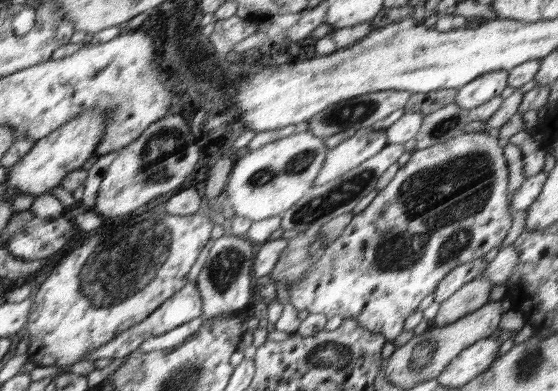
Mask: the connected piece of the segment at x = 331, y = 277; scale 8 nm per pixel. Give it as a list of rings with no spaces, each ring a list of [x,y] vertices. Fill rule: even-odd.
[[[463,133],[451,138],[443,144],[429,146],[429,148],[416,149],[411,152],[411,157],[406,165],[399,167],[391,182],[380,190],[372,202],[360,212],[354,214],[351,222],[339,235],[337,241],[324,248],[321,258],[301,275],[301,281],[293,283],[289,289],[290,302],[298,310],[308,310],[310,313],[325,314],[327,319],[333,316],[342,316],[343,319],[353,317],[357,319],[359,326],[374,333],[379,333],[385,340],[394,342],[395,338],[403,331],[405,319],[415,312],[423,298],[433,294],[439,281],[447,272],[453,270],[459,264],[469,262],[475,258],[483,257],[491,248],[496,247],[505,239],[511,228],[511,216],[507,212],[507,160],[503,156],[503,148],[499,146],[497,136],[492,133]]]

